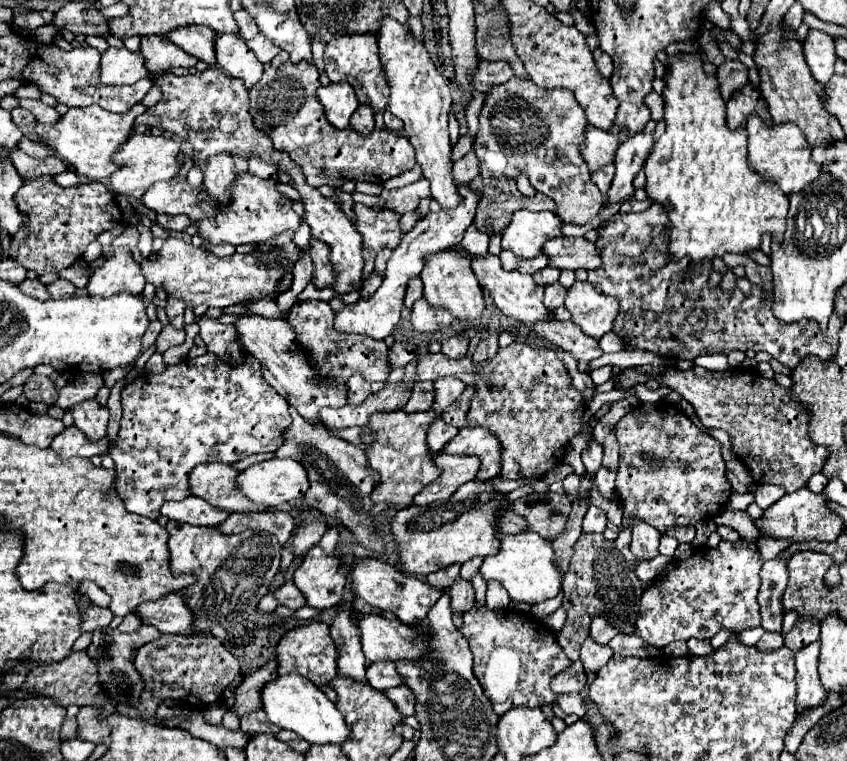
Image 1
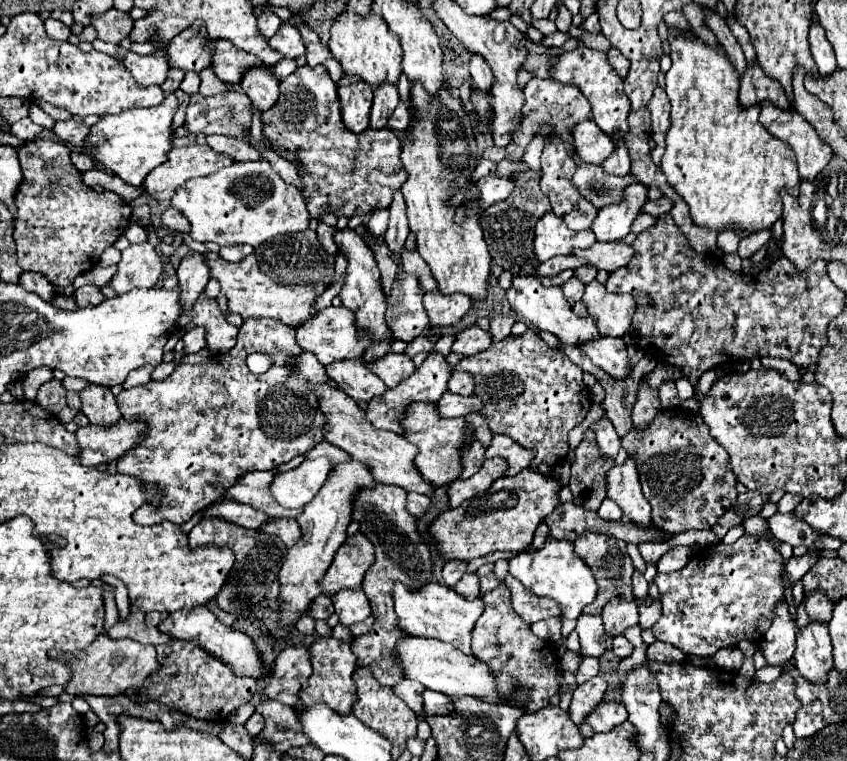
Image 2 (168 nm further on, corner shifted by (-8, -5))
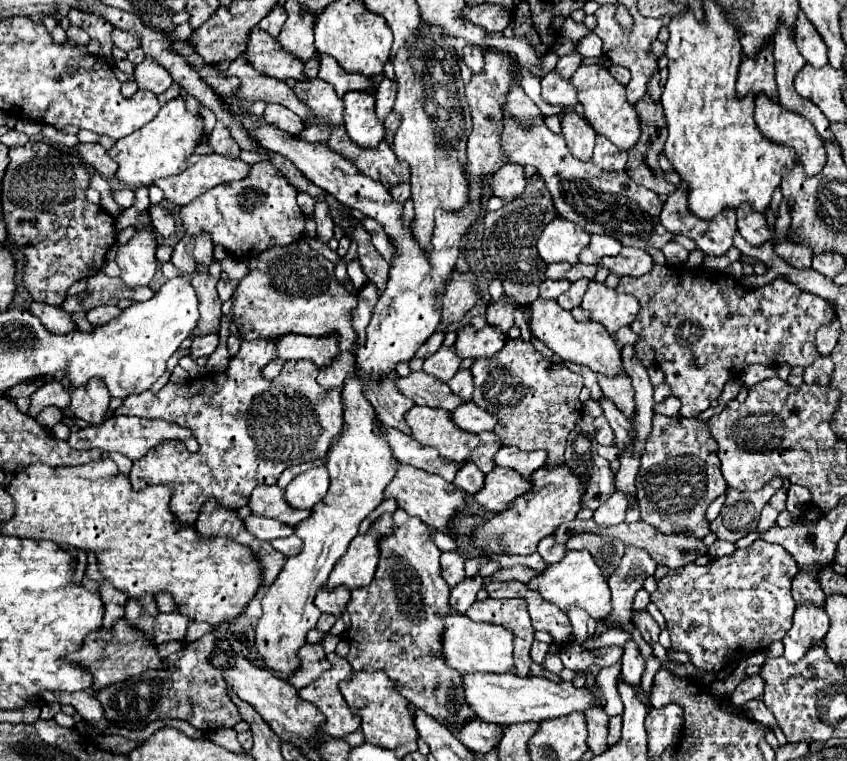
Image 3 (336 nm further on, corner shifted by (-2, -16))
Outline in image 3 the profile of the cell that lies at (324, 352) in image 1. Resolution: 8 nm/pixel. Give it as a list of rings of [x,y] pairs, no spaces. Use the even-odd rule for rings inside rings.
[[[423,370],[411,372],[405,378],[397,376],[393,380],[393,384],[419,406],[443,408],[443,410],[451,412],[453,408],[457,408],[457,404],[461,404],[461,400],[457,400],[457,396],[453,396],[453,392],[449,390],[447,384],[433,380],[433,376],[427,376]]]

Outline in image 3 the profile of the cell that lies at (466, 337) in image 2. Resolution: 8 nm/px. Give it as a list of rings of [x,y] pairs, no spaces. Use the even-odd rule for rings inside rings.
[[[463,326],[457,332],[455,352],[459,358],[491,358],[505,344],[507,336],[501,336],[493,326],[485,326],[483,330],[475,330],[473,326]]]

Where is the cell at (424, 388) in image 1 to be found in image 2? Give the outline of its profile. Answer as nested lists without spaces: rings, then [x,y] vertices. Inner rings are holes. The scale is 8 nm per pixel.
[[[443,393],[443,397],[437,403],[437,409],[441,413],[441,417],[465,417],[469,413],[479,413],[479,409],[483,409],[483,401],[479,401],[479,397],[469,395],[455,395],[455,393]]]

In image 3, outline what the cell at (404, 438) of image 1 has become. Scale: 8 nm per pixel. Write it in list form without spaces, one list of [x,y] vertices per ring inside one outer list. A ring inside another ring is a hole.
[[[413,406],[405,414],[405,422],[411,428],[411,436],[419,444],[435,448],[447,462],[463,464],[469,458],[471,450],[479,444],[479,438],[471,432],[459,430],[449,420],[449,412],[445,410]]]

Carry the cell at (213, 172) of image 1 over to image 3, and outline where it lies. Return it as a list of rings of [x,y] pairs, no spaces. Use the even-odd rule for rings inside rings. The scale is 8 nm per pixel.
[[[217,124],[213,134],[209,136],[207,144],[213,148],[215,154],[221,156],[229,156],[229,158],[239,158],[239,146],[235,144],[235,140],[229,136],[229,130],[223,124]]]

